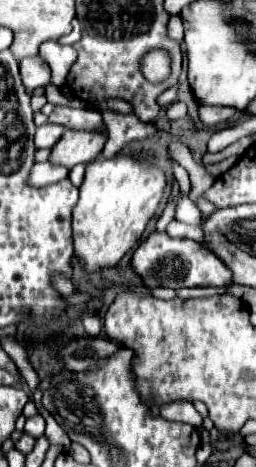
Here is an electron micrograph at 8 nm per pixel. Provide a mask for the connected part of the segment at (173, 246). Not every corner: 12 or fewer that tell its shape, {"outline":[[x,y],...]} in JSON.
{"outline":[[157,231],[135,249],[147,287],[229,287],[231,269]]}

